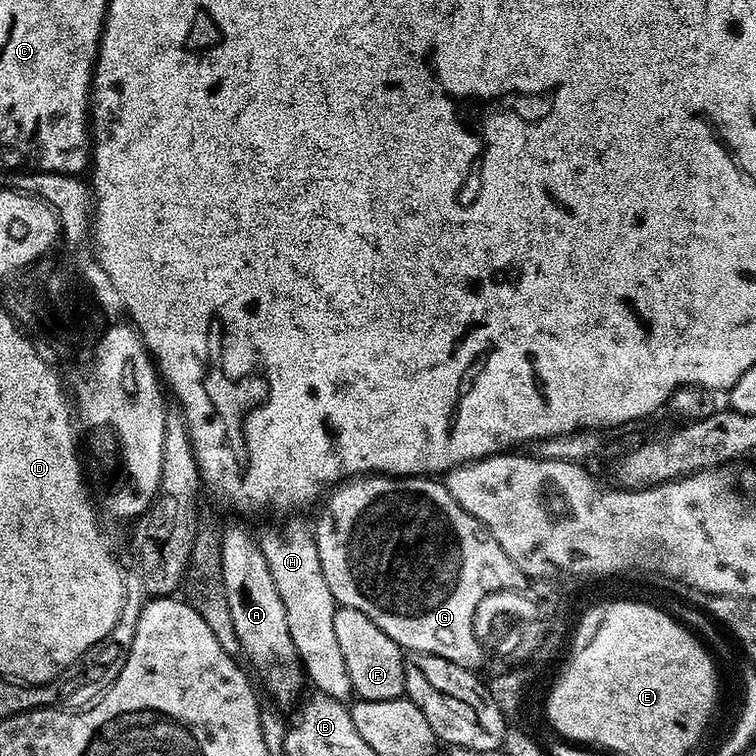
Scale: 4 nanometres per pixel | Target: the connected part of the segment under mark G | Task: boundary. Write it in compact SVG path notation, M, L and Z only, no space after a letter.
M353 476L335 485L323 497L320 506L320 517L314 523L314 535L318 558L322 562L322 574L326 574L326 586L330 586L330 594L334 594L337 605L362 610L366 618L370 618L383 632L390 634L390 638L394 638L394 642L409 653L438 655L463 668L475 669L480 658L480 648L476 648L476 640L472 640L472 583L480 581L480 572L504 572L504 584L509 594L522 591L526 583L524 572L518 570L518 566L514 566L510 558L506 558L506 550L502 550L502 546L494 542L494 538L480 525L478 518L466 514L466 510L462 510L462 506L454 502L450 490L439 479L426 476Z

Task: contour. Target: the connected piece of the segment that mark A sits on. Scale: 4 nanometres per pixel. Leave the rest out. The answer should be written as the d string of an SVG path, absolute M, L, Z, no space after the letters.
M225 527L221 534L221 562L226 602L240 640L240 651L248 655L249 662L256 667L268 691L267 699L281 709L291 709L301 699L300 691L304 684L306 688L306 677L290 638L290 626L286 626L286 606L282 606L282 598L278 598L259 539L244 528Z

